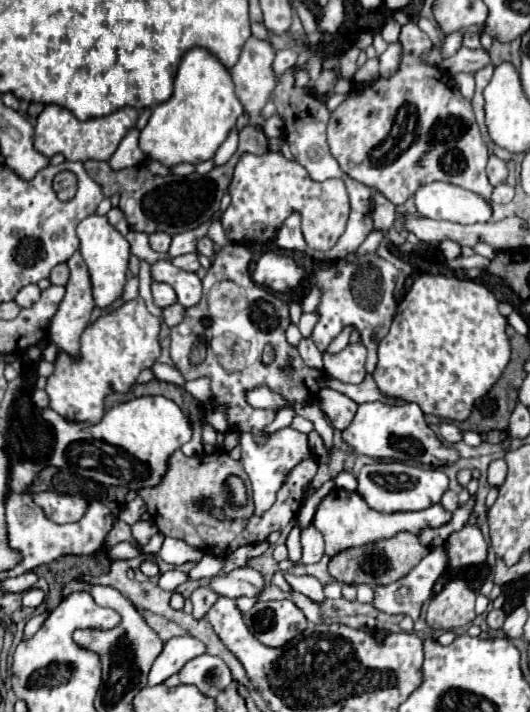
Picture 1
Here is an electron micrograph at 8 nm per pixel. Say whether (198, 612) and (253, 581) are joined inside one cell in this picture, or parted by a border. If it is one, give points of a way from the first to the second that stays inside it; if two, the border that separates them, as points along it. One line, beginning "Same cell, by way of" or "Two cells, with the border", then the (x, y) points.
Two cells, with the border (208, 587), (211, 590), (213, 590), (213, 592), (216, 592), (220, 597)

